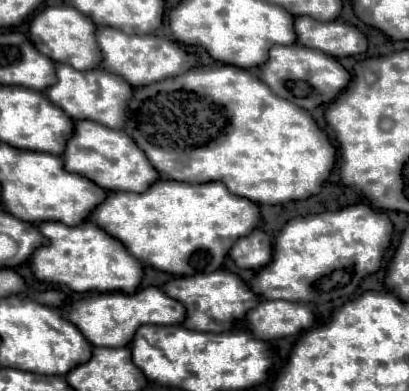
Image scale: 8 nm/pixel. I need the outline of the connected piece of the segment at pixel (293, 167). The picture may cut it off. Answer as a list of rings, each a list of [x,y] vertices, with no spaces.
[[[235,65],[201,67],[153,85],[133,89],[127,105],[125,133],[141,147],[161,177],[185,183],[221,181],[231,193],[249,197],[249,201],[277,205],[295,199],[307,199],[321,191],[323,181],[335,165],[335,147],[317,127],[311,115],[271,93],[271,89],[251,71]]]

